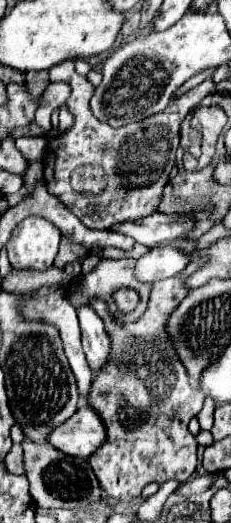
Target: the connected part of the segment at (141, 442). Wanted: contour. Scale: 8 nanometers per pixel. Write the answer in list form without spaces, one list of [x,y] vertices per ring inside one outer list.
[[[196,257],[188,263],[188,267],[182,273],[162,279],[162,281],[156,281],[152,287],[148,309],[136,323],[116,325],[108,313],[106,303],[92,301],[92,309],[102,317],[104,327],[112,339],[112,359],[108,361],[108,367],[98,377],[94,377],[90,397],[88,397],[90,405],[96,407],[96,411],[100,411],[100,417],[104,419],[104,425],[108,427],[108,439],[90,457],[90,465],[98,477],[104,493],[118,503],[136,499],[140,495],[140,491],[150,483],[164,485],[166,481],[172,481],[172,479],[178,483],[186,483],[196,469],[198,443],[196,443],[196,437],[188,431],[188,421],[198,415],[206,395],[196,391],[190,385],[182,363],[176,359],[176,351],[172,351],[172,343],[168,343],[168,335],[164,335],[164,323],[166,323],[170,311],[174,307],[178,307],[178,303],[188,295],[190,287],[186,285],[186,279],[194,271],[204,267],[206,263],[208,263],[208,257]]]

